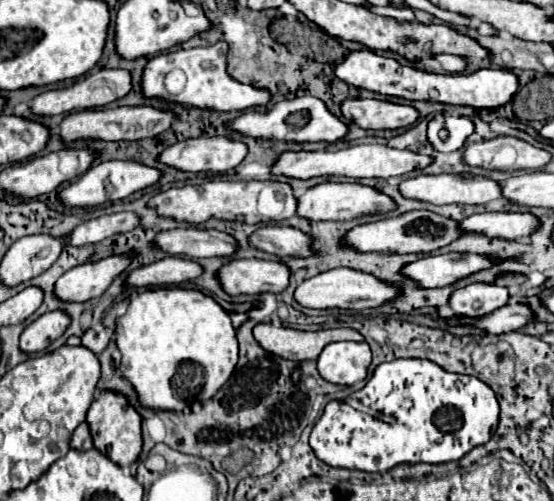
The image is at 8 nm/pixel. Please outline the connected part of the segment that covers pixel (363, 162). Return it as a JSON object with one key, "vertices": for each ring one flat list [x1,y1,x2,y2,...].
{"vertices":[[355,145,349,149,341,151,299,151,299,153,281,153,279,161,273,165,275,175,287,175,287,177,297,177,297,179,309,179,317,175,339,175,339,177,393,177,393,175,405,175,415,169,425,169,433,163,433,157,415,153,415,151,405,151,405,149,393,149,387,145]]}

